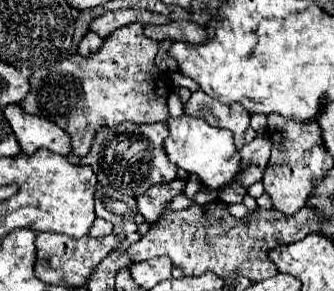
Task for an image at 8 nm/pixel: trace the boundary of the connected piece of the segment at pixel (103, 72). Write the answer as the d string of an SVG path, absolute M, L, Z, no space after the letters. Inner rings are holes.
M141 23L125 25L119 31L113 31L113 35L109 35L109 39L105 39L103 45L89 57L81 57L79 53L75 53L71 57L57 61L53 67L35 71L29 77L29 83L31 83L29 95L17 105L23 107L31 115L41 115L43 119L53 119L53 123L57 123L59 127L63 127L63 131L69 133L71 147L73 147L71 153L77 157L85 157L89 153L89 147L93 145L95 133L105 127L113 129L127 121L137 123L137 125L157 123L157 121L165 121L169 117L167 103L165 103L169 87L165 85L165 77L153 65L155 53L157 53L157 41L147 39L141 33Z

